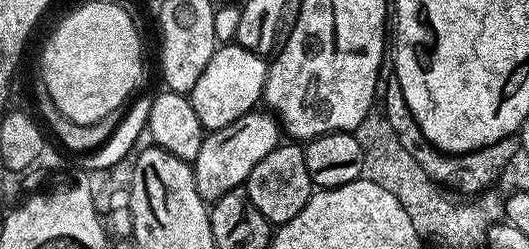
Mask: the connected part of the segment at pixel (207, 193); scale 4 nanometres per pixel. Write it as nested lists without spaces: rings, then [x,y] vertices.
[[[252,111],[241,115],[229,127],[210,130],[201,143],[201,151],[197,151],[197,159],[193,163],[197,191],[208,203],[229,191],[240,188],[246,182],[249,171],[281,144],[281,126],[270,112]]]

